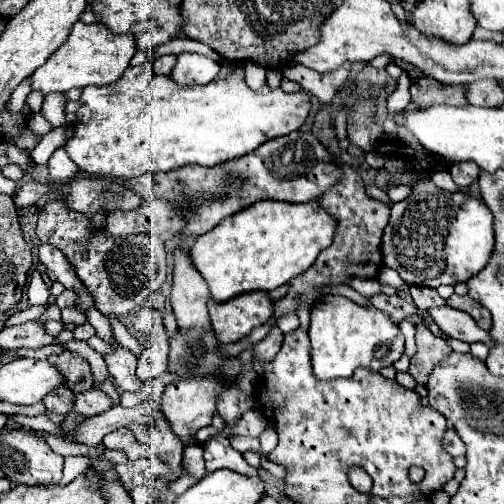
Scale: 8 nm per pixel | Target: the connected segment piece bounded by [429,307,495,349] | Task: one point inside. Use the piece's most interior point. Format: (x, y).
(459, 325)

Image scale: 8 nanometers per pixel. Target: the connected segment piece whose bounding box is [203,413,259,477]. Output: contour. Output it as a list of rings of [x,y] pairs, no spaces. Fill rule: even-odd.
[[[215,413],[211,425],[219,431],[219,435],[211,437],[203,445],[203,449],[205,449],[205,473],[217,471],[217,469],[231,469],[231,471],[247,475],[247,477],[259,477],[259,469],[251,467],[243,459],[243,455],[231,447],[229,437],[225,433],[225,423],[217,417],[217,413]]]

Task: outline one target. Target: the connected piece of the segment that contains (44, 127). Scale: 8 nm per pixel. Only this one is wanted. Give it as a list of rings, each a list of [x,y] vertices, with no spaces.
[[[37,113],[37,115],[31,115],[29,119],[27,119],[27,127],[33,131],[33,133],[37,133],[37,135],[45,135],[45,133],[49,133],[51,131],[51,125],[45,121],[45,117],[41,115],[41,113]]]

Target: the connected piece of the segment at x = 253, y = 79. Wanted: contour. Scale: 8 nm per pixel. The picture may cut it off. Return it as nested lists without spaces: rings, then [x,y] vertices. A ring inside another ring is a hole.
[[[245,63],[245,67],[247,67],[247,85],[251,89],[261,89],[265,85],[265,69],[249,63]]]

